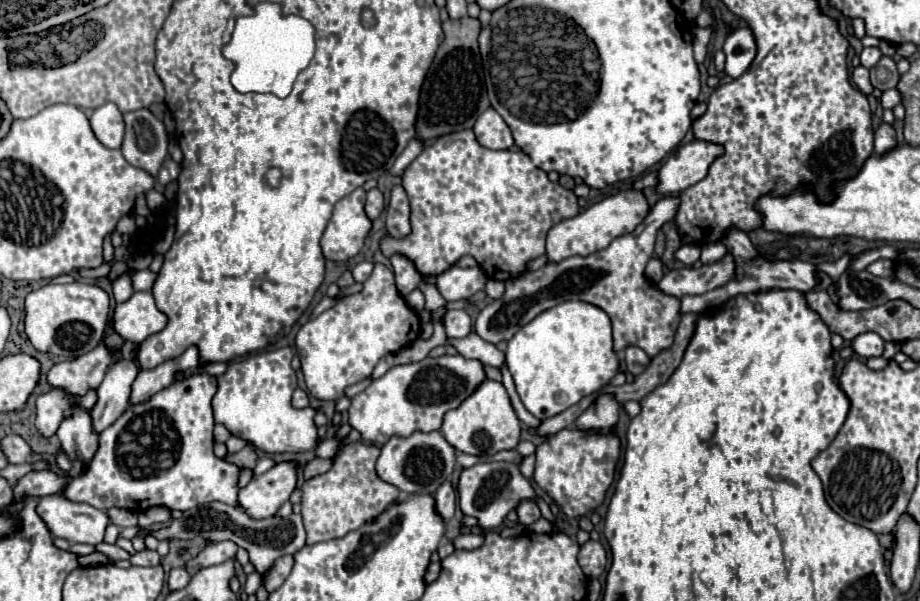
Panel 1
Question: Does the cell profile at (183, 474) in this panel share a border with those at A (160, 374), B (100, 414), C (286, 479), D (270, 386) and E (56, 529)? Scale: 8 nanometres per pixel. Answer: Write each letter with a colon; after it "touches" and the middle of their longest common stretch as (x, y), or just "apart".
A: touches (171, 384)
B: touches (114, 421)
C: touches (236, 498)
D: touches (211, 400)
E: touches (84, 502)

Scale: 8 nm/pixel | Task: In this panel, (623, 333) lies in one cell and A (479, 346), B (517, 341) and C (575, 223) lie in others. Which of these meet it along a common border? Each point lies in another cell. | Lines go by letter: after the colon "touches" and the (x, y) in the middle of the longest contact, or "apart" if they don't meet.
A: touches (484, 339)
B: touches (581, 301)
C: touches (605, 246)

